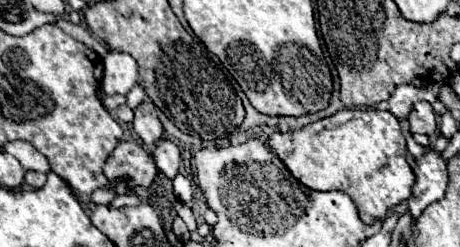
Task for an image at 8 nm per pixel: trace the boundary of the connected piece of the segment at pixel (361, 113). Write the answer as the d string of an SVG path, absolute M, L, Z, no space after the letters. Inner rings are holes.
M343 109L297 131L277 131L269 137L269 145L309 189L339 189L347 193L355 201L361 221L367 225L383 219L391 207L407 201L415 185L399 119L389 111Z

